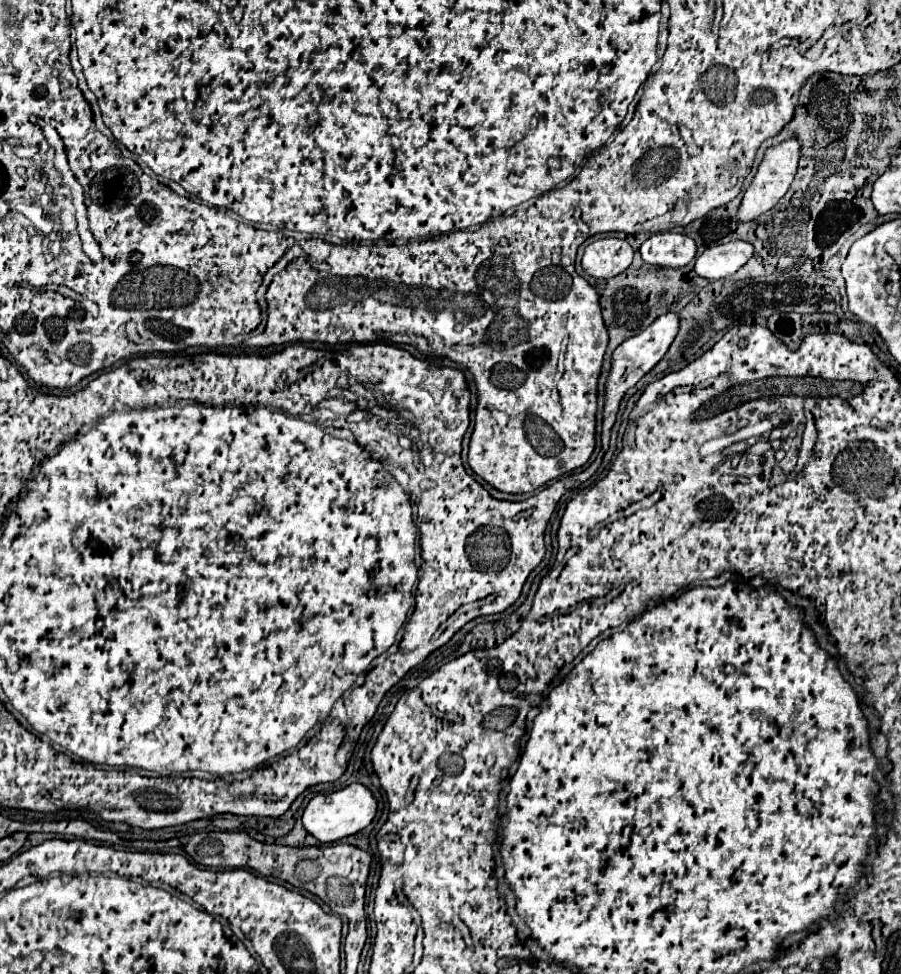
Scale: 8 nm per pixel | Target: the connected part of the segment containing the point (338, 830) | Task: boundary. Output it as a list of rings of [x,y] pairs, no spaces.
[[[352,783],[346,789],[330,793],[330,801],[326,795],[312,797],[304,809],[302,823],[306,831],[312,837],[316,837],[320,843],[332,843],[332,841],[340,841],[348,835],[362,831],[374,819],[374,815],[376,815],[376,799],[372,797],[370,789],[364,787],[362,783]]]

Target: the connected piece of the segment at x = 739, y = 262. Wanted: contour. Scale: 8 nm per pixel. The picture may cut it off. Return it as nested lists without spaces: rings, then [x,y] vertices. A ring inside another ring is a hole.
[[[730,241],[724,245],[708,247],[696,259],[696,273],[710,281],[734,275],[754,255],[754,245],[746,241],[740,241],[740,243],[742,245],[736,245],[736,241]]]

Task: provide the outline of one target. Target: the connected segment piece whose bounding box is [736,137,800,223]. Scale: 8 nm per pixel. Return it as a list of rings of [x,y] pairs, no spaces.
[[[790,137],[790,139],[782,141],[782,143],[766,149],[764,159],[758,165],[756,177],[748,185],[748,189],[744,193],[744,199],[742,199],[740,207],[738,207],[738,215],[736,217],[738,217],[740,223],[750,223],[750,221],[758,219],[760,215],[768,213],[786,195],[786,191],[790,189],[790,185],[792,185],[792,181],[796,177],[798,159],[800,159],[800,139],[798,137]]]

